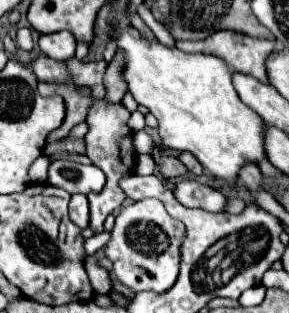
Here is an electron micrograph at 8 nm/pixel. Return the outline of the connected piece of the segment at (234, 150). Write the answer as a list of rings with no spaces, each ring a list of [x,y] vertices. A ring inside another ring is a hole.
[[[134,26],[122,28],[116,36],[116,50],[124,56],[124,82],[134,100],[146,106],[158,120],[160,140],[166,148],[178,152],[192,152],[204,168],[214,176],[224,178],[230,186],[236,186],[238,170],[246,162],[258,162],[264,158],[264,122],[252,112],[236,94],[232,86],[232,70],[224,60],[206,54],[186,54],[176,46],[164,46],[158,40],[146,40]]]

